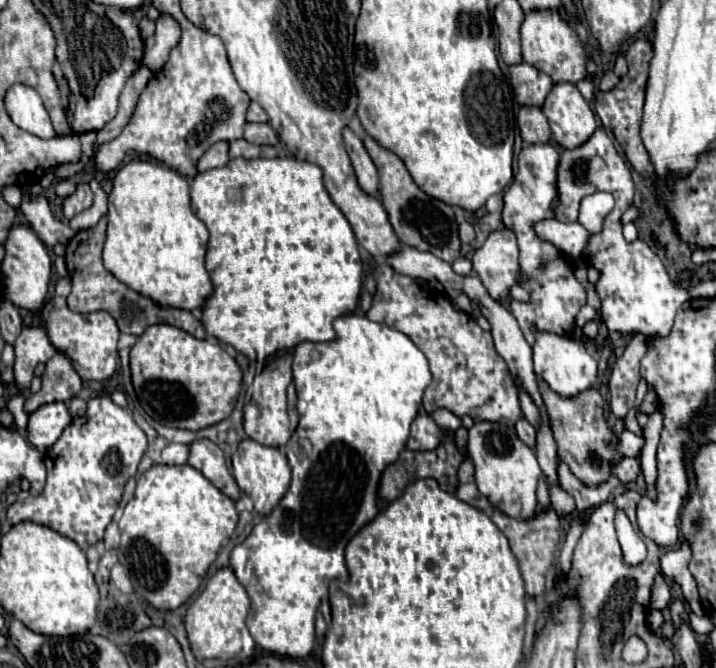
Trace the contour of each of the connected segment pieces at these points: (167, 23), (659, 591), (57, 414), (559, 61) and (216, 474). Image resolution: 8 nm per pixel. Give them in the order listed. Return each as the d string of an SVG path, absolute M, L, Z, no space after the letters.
M159 15L155 35L145 41L143 65L147 65L153 73L159 71L169 59L169 51L181 39L181 27L171 15Z
M659 573L659 575L655 577L653 587L651 587L651 609L659 609L659 611L661 611L661 609L665 609L669 603L671 603L671 593L669 593L669 587L667 587L663 575Z
M47 403L29 415L27 439L41 453L47 453L53 447L53 441L63 433L65 425L69 425L71 413L65 403Z
M551 11L527 13L521 25L521 47L523 47L523 61L547 73L553 79L553 83L563 83L563 81L577 83L585 79L587 73L585 65L589 61L587 51L583 49L575 31L561 13L551 13Z
M197 439L189 443L189 459L187 463L199 469L217 489L221 489L227 497L239 499L241 491L225 465L223 451L209 439Z

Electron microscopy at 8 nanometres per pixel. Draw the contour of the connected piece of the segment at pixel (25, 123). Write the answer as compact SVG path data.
M13 85L7 91L5 107L17 127L42 139L57 136L49 121L49 115L43 107L43 101L35 89L31 89L27 85Z

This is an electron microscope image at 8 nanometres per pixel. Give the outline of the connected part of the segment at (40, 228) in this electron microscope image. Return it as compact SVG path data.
M23 195L23 203L21 203L21 211L27 217L29 225L33 227L33 231L37 233L37 237L47 245L53 247L57 243L67 243L75 231L71 227L65 227L61 221L55 221L49 203L45 197L31 197L31 195Z

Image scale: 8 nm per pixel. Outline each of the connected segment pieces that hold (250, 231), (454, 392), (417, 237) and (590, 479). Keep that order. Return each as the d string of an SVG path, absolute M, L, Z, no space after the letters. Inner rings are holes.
M275 157L275 159L231 159L225 167L219 169L209 169L205 173L199 173L193 179L191 185L191 207L193 213L207 225L211 237L209 237L209 247L207 247L207 259L205 267L211 275L213 283L213 295L205 301L203 305L203 325L207 333L217 337L221 343L233 345L239 353L247 355L251 361L265 361L267 357L291 349L303 341L333 341L333 319L353 313L357 303L359 303L359 293L361 293L361 283L363 283L363 265L361 265L361 255L359 255L359 245L355 239L355 233L345 219L345 215L339 211L339 207L331 201L325 185L323 185L323 171L309 163L309 161L297 161L293 157ZM229 189L239 193L239 201L229 199Z
M385 261L375 267L373 277L377 281L377 293L367 319L405 333L429 361L433 381L423 395L425 411L433 413L443 407L453 409L451 413L457 417L469 415L475 423L497 421L513 427L515 421L523 417L519 391L505 361L495 351L491 333L485 333L467 313L457 311L447 297L425 291L411 277L393 271Z
M365 135L363 143L373 159L373 163L379 167L379 193L381 193L381 201L389 213L391 225L395 227L401 243L411 245L419 251L429 251L437 257L441 257L447 263L453 263L459 257L461 251L461 241L457 235L457 221L455 221L455 213L453 207L429 197L427 193L423 193L415 181L411 179L409 171L405 169L403 161L391 153L389 149L383 149L373 137Z
M539 379L539 387L543 393L543 401L553 427L555 441L559 445L561 461L587 487L603 485L613 475L613 467L621 461L621 453L619 453L617 435L607 425L601 393L597 389L587 389L585 393L577 397L563 399L563 397L557 397L557 393L553 393L541 379Z

